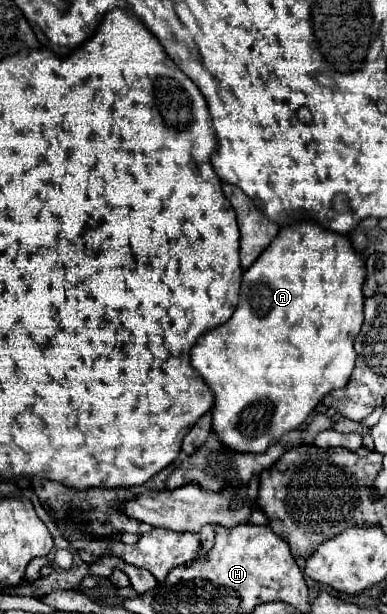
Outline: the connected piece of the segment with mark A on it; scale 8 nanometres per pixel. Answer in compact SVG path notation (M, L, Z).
M313 222L293 224L245 270L233 316L207 332L191 348L191 366L213 392L213 434L237 454L263 454L271 444L299 428L325 394L345 386L355 368L355 336L363 324L363 260L341 234L329 234Z

